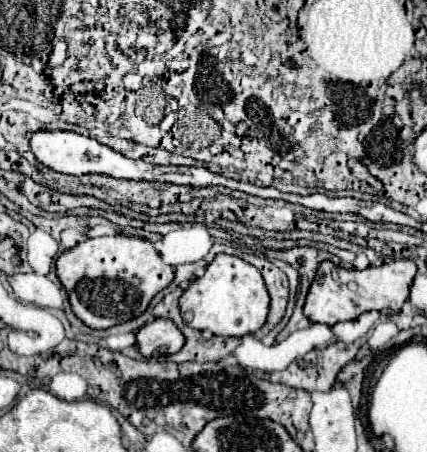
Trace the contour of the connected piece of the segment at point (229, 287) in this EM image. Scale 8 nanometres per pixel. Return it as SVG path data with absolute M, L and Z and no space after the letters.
M217 254L205 268L205 274L195 278L189 288L181 294L179 306L183 320L195 330L209 330L215 336L245 336L257 332L269 314L269 292L265 288L261 272L249 262Z

